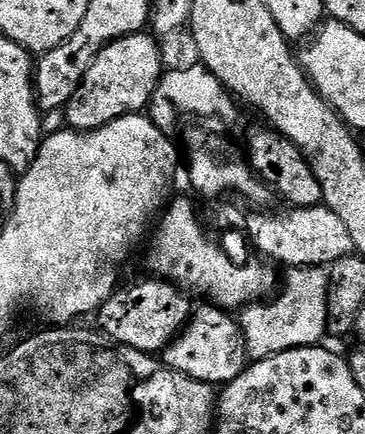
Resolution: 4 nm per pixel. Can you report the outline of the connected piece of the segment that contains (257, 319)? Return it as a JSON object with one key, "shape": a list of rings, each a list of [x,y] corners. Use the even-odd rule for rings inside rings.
{"shape":[[[305,266],[293,269],[289,274],[292,275],[285,282],[283,279],[275,296],[254,302],[239,311],[240,331],[244,333],[249,359],[269,358],[278,352],[303,346],[319,346],[325,341],[328,334],[328,270],[318,266]]]}

